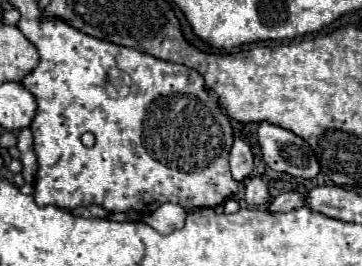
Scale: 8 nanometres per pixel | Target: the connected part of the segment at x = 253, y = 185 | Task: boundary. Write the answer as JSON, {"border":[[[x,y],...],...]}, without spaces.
{"border":[[[251,177],[245,185],[245,203],[249,207],[259,207],[269,203],[271,195],[269,195],[269,187],[267,183],[263,183],[261,177]]]}

